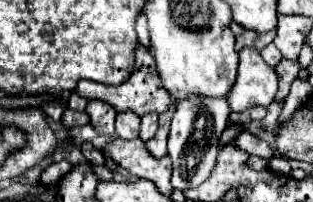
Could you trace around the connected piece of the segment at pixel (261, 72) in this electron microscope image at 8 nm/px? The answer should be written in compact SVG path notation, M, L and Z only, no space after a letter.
M252 47L242 49L238 55L240 55L238 77L234 89L226 97L232 111L242 113L256 105L270 107L278 91L278 77L274 67L266 65L260 53Z

